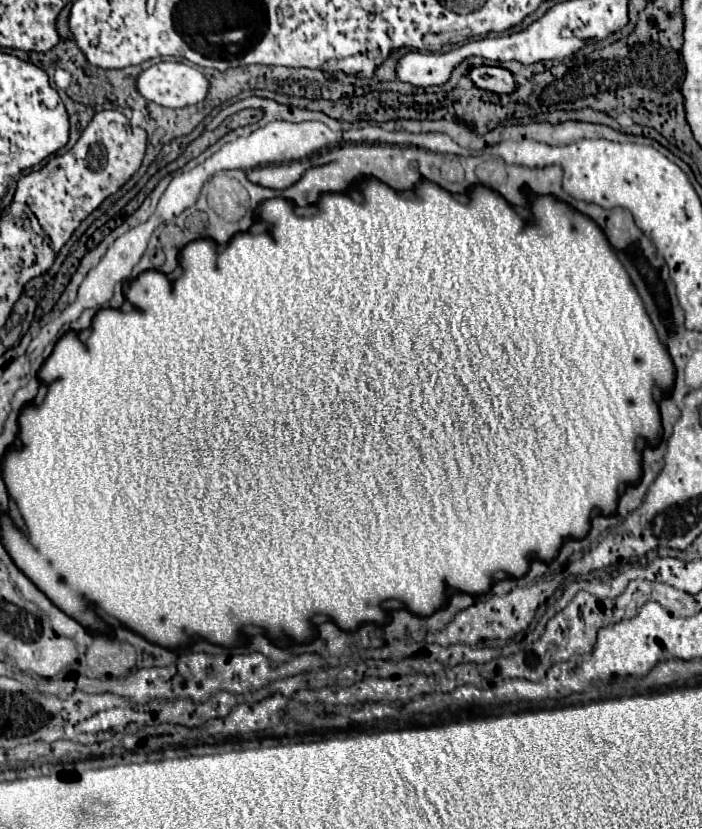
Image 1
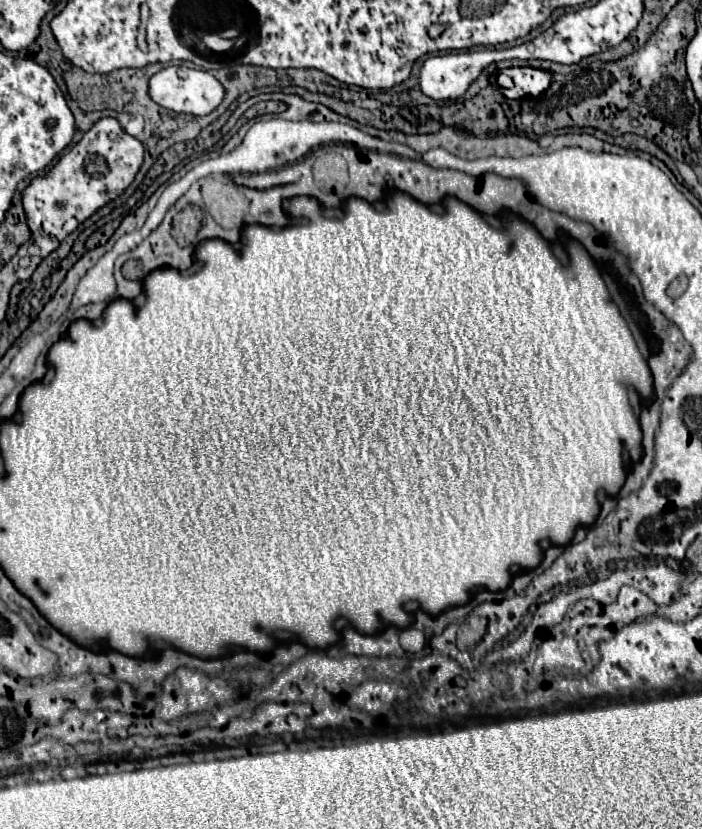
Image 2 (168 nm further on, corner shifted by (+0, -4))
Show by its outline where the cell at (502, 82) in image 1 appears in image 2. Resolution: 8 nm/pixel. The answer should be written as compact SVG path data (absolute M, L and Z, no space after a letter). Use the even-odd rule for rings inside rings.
M508 68L506 74L514 80L514 88L512 90L502 90L506 94L506 98L526 98L526 96L540 96L542 92L546 92L550 88L552 82L552 72L544 70L544 68Z

